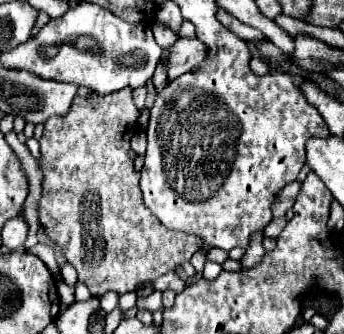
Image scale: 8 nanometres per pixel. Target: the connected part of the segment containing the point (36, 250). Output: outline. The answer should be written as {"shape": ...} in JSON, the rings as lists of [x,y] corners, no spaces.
{"shape":[[[39,243],[26,250],[26,252],[39,257],[47,265],[49,270],[52,271],[52,273],[59,273],[59,267],[51,246]]]}

